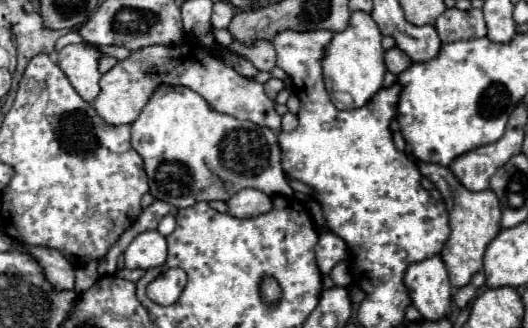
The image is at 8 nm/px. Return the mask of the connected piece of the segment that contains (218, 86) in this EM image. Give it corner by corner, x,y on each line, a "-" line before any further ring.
186,41
180,47
144,47
130,55
126,61
118,61
108,73
100,79
100,95
92,101
92,107
108,125
132,123
154,89
158,85
184,85
200,93
210,107
220,113
232,115
236,119
248,119
260,127
268,127
274,133
280,131
280,115
274,111
274,101
266,97
264,87
238,75
234,69
226,67
216,55
202,49
198,43

